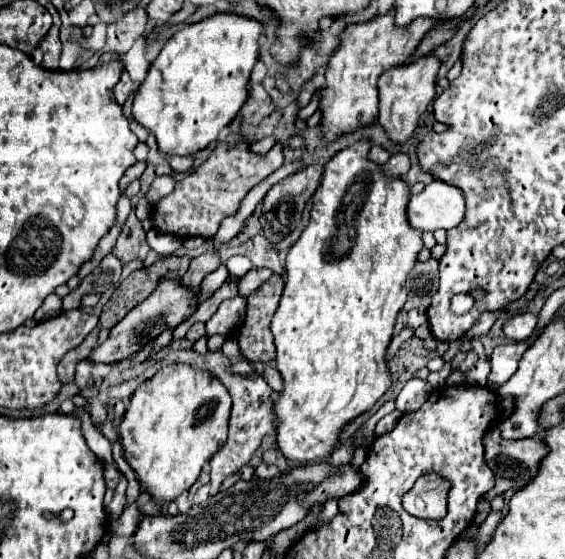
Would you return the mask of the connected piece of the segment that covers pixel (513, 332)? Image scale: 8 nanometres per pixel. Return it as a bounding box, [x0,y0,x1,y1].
[503,313,537,341]

